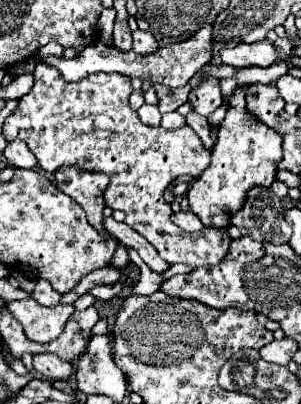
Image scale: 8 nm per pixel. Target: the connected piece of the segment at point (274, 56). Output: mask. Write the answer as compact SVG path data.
M263 39L263 41L251 43L251 45L243 43L233 49L225 47L219 51L219 55L225 65L233 65L233 67L249 67L249 65L269 67L279 59L281 51L269 39Z

